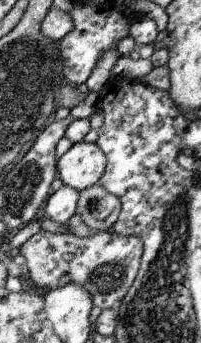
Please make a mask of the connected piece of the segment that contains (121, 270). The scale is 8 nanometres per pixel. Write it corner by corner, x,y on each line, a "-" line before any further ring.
41,229
20,247
20,252
27,262
27,272
36,290
44,293
69,282
83,284
87,292
91,292
95,306
117,311
137,277
143,256
143,240
139,236
119,236
112,230
79,238
72,233
53,234

